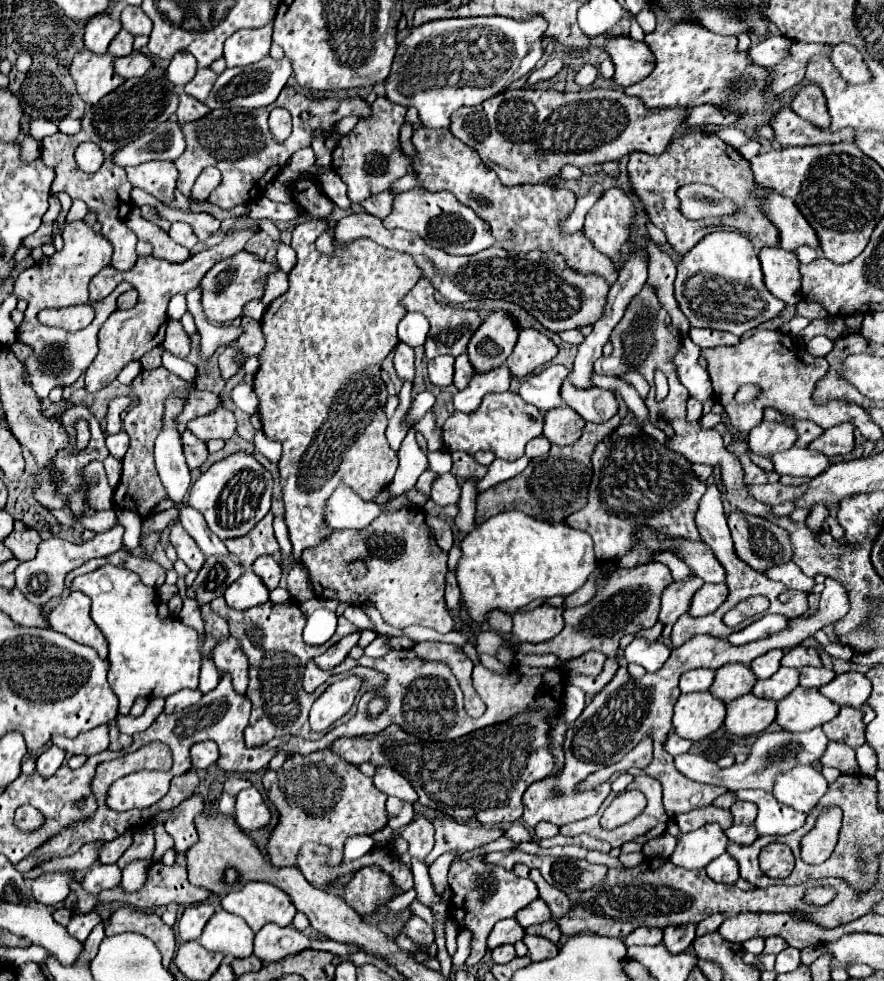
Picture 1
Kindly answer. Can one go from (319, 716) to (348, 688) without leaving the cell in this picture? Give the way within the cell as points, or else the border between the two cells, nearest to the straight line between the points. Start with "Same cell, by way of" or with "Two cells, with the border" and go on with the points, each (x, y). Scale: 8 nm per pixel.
Same cell, by way of (316, 713)

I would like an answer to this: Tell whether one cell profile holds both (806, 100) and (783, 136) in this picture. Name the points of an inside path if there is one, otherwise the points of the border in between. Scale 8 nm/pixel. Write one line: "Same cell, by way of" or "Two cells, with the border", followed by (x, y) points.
Two cells, with the border (791, 107), (800, 118), (808, 120), (808, 122), (811, 122), (818, 128), (829, 130)

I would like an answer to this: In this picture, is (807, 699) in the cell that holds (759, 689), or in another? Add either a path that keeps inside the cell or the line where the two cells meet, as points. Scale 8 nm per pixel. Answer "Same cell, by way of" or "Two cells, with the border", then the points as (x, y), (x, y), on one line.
Two cells, with the border (777, 703), (780, 700), (786, 698), (786, 696), (789, 696), (799, 685)

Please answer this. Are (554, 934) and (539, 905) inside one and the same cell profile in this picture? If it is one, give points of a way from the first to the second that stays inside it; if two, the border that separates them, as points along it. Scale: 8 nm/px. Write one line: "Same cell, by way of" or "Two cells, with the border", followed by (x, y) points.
Two cells, with the border (525, 929), (532, 927), (536, 924), (543, 924), (544, 922), (547, 922), (551, 919)

